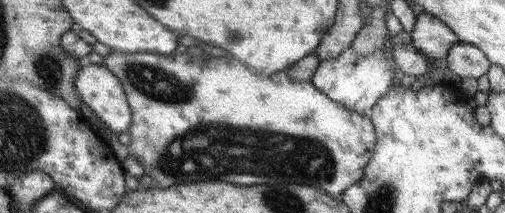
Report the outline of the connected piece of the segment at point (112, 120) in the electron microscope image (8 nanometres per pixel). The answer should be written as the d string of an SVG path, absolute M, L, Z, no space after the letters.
M84 62L81 69L78 69L77 80L75 86L78 91L78 99L82 100L82 107L90 107L94 111L93 115L98 116L110 130L117 134L128 132L130 125L133 125L133 109L130 107L129 101L126 100L127 94L123 89L123 83L112 70L106 68L104 64L94 64L91 62Z

